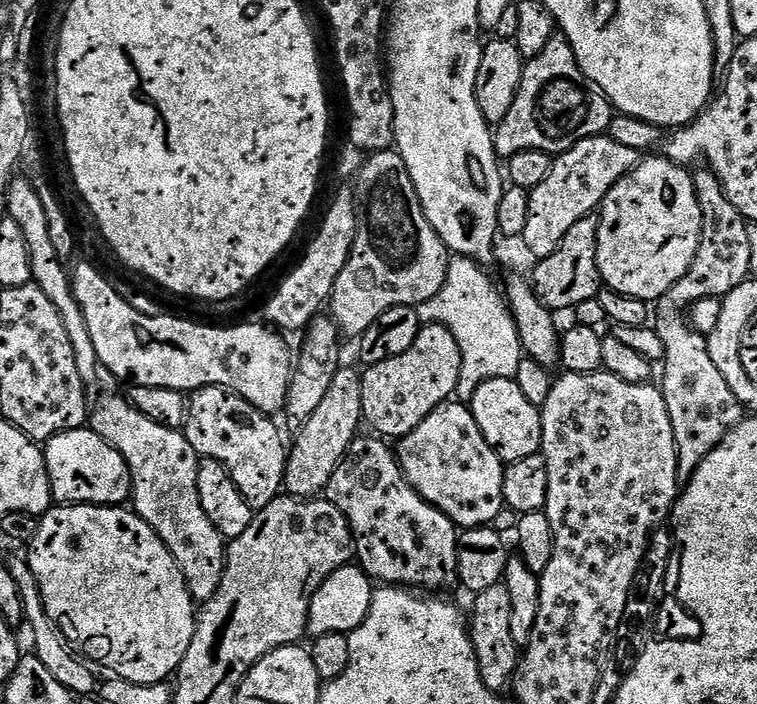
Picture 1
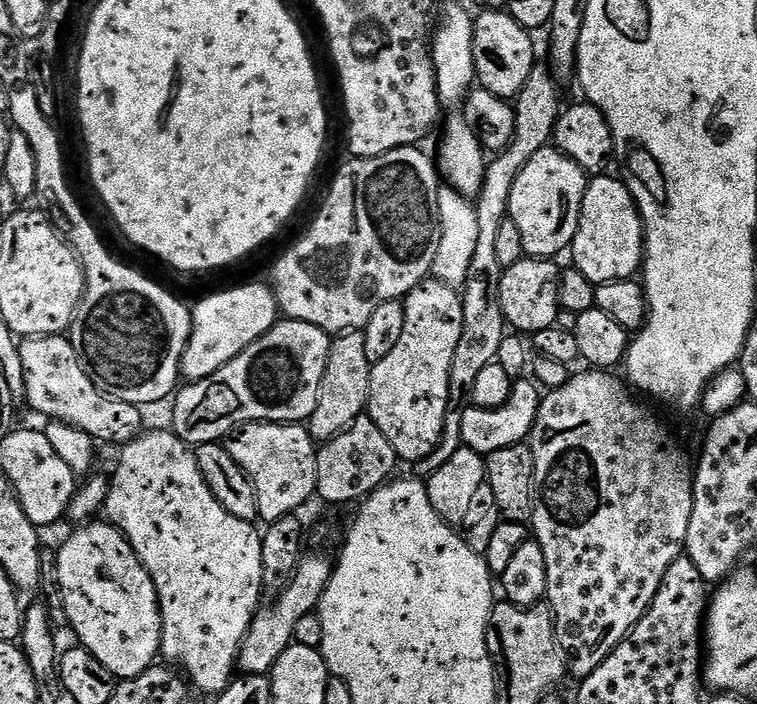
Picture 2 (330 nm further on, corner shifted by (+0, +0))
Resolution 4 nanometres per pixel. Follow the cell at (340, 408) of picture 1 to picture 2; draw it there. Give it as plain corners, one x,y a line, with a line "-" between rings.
363,331
341,332
332,340
326,370
322,374
322,386
318,394
318,406
306,427
313,441
323,442
342,434
358,417
365,415
370,394
372,363
366,358
366,338

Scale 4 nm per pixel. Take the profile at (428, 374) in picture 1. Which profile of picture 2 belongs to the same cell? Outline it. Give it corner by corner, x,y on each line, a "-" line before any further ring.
429,278
423,280
414,290
404,297
406,327
402,329
402,339
394,346
393,352
382,362
372,365
370,394
366,414
386,434
386,442
394,446
401,461
415,462
426,458
438,446
444,429
444,419
449,410
450,365
454,362
454,349
462,339
462,302
460,292
449,288
441,280

